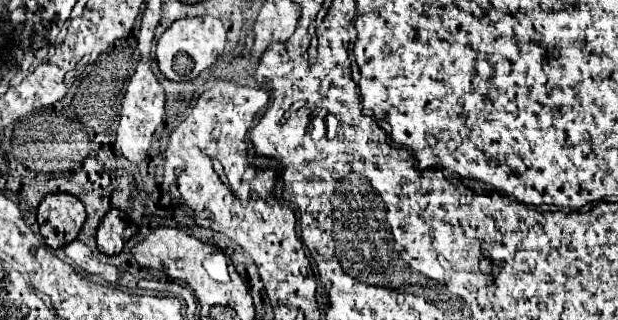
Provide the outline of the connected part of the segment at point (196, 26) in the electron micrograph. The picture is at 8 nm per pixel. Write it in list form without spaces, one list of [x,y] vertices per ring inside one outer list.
[[[195,16],[177,20],[157,42],[157,64],[161,74],[173,82],[195,80],[203,70],[207,70],[223,54],[225,48],[225,28],[219,18]]]

